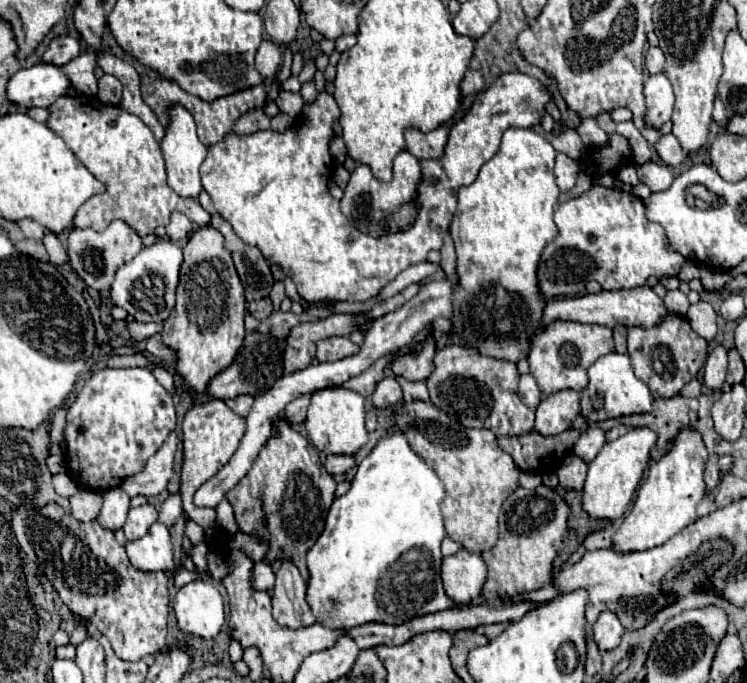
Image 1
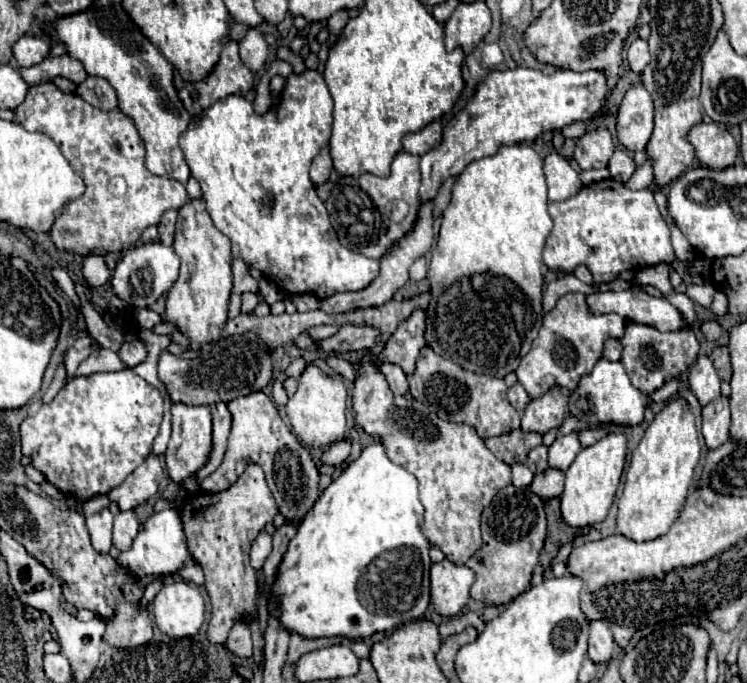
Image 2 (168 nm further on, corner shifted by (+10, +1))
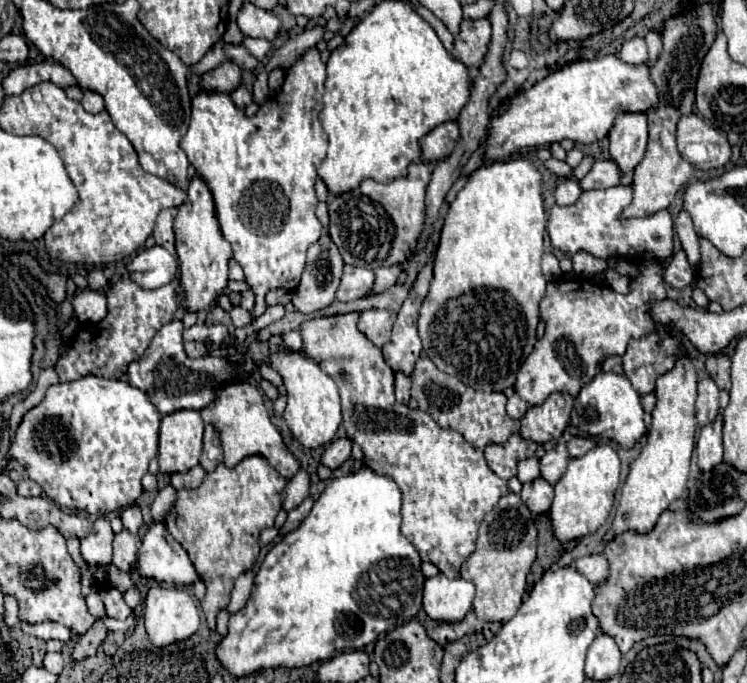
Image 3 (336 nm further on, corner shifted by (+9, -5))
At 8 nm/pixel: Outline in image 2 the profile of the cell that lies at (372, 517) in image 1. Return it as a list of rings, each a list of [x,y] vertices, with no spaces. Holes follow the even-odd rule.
[[[379,440],[373,442],[321,492],[315,506],[299,524],[297,536],[289,542],[289,550],[273,584],[273,592],[281,596],[281,604],[269,604],[269,612],[277,614],[285,628],[305,638],[367,638],[375,632],[391,632],[401,624],[421,618],[431,598],[431,544],[423,536],[421,524],[423,504],[419,502],[417,478],[403,466],[391,462]]]

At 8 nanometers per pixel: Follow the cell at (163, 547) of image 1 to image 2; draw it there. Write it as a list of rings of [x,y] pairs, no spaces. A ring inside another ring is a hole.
[[[169,508],[169,510],[157,512],[157,514],[147,518],[147,522],[139,528],[139,534],[133,540],[131,548],[119,554],[119,564],[129,574],[133,574],[135,578],[143,578],[147,574],[167,576],[167,574],[175,574],[189,556],[191,554],[187,550],[185,534],[183,534],[183,528],[181,528],[181,518],[177,514],[177,510]]]

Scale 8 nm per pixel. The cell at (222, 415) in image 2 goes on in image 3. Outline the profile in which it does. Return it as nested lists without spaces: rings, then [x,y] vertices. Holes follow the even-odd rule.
[[[206,426],[204,428],[204,448],[202,448],[202,456],[200,456],[200,466],[204,470],[214,470],[218,464],[222,462],[222,446],[220,446],[220,438],[218,432],[214,430],[214,426]]]

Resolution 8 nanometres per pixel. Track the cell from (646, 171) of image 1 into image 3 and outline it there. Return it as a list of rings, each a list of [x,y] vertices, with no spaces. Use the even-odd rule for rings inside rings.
[[[612,160],[596,162],[590,172],[580,180],[582,190],[594,190],[594,188],[612,188],[620,182],[620,170]]]

